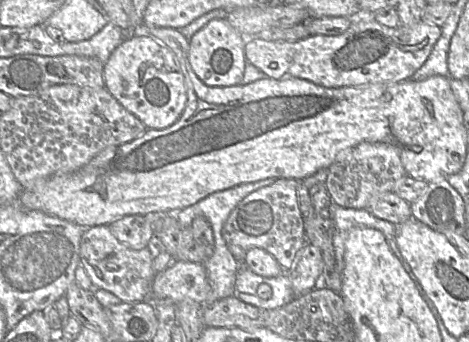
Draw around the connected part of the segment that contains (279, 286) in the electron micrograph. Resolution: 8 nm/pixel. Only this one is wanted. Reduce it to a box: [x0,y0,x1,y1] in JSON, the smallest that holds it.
[235,273,296,310]

